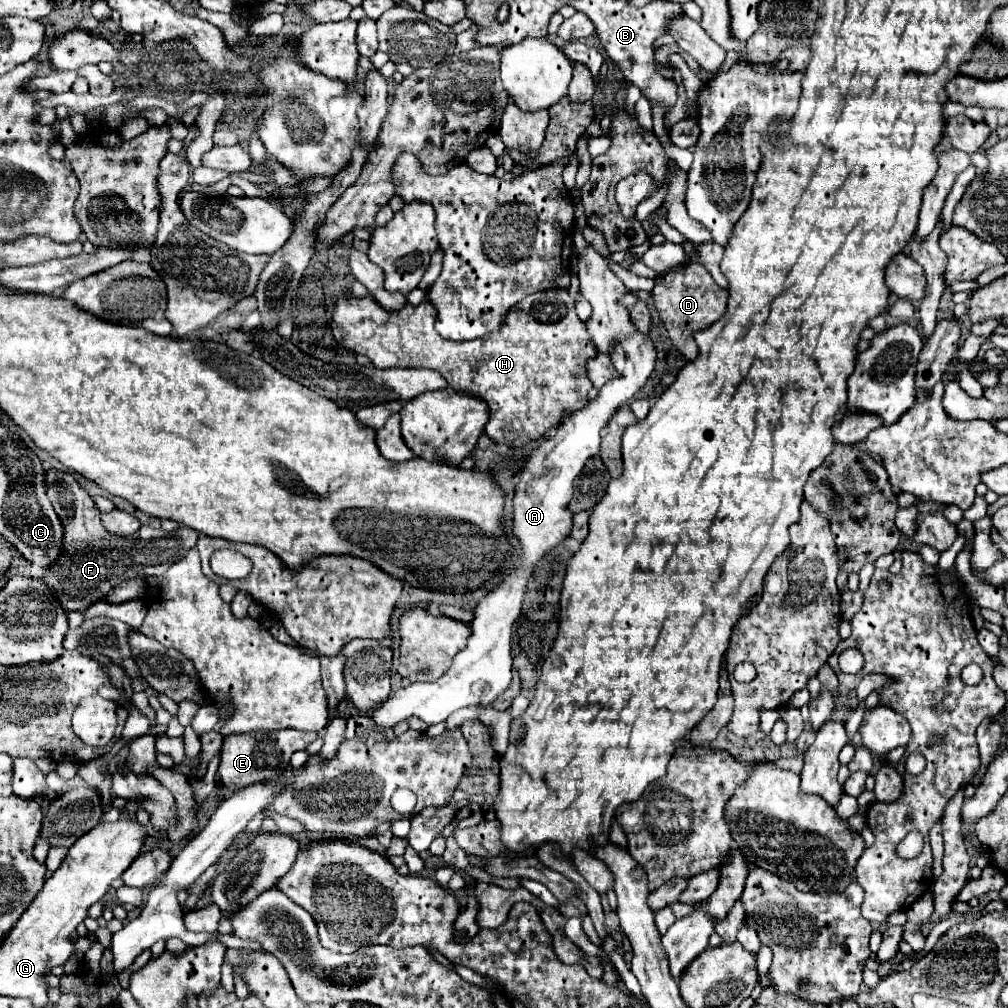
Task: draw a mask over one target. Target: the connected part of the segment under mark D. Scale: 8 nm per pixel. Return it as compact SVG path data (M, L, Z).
M706 242L706 246L696 246L696 250L698 250L698 262L702 266L684 264L668 274L662 274L656 278L656 286L652 290L654 306L668 330L670 340L674 342L678 352L690 362L698 356L698 346L694 342L694 334L698 330L712 326L716 320L720 320L722 314L726 312L726 304L728 304L728 290L724 290L724 288L728 288L728 280L720 270L720 260L722 260L722 252L724 252L722 246L718 246L716 242Z

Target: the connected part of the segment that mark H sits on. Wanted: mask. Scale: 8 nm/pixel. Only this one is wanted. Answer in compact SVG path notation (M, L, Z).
M550 288L526 296L518 306L514 306L514 310L510 310L506 326L498 334L488 334L486 338L472 342L442 340L434 328L434 322L436 310L430 306L430 302L422 302L416 308L406 304L400 312L390 314L368 296L340 296L332 318L332 332L338 344L354 354L368 356L378 368L430 368L446 378L448 388L464 390L486 400L490 408L490 420L484 432L494 442L508 444L512 448L522 448L526 442L542 438L546 430L558 426L564 416L588 404L588 390L592 388L592 382L586 376L586 362L596 356L596 346L588 336L586 324L578 318L574 300L566 288Z

